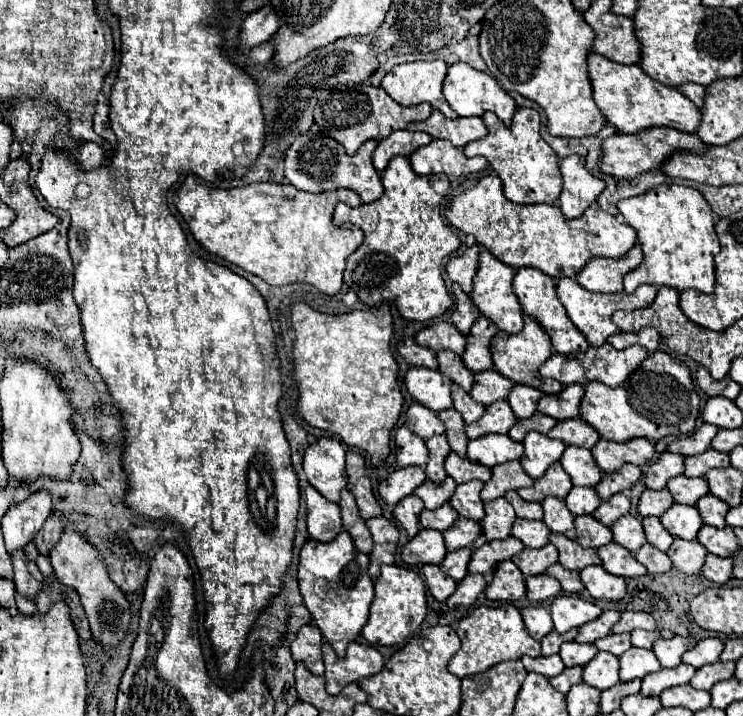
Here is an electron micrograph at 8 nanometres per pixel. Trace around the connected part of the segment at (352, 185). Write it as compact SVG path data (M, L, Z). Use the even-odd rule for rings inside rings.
M306 131L306 133L300 133L290 145L290 149L286 151L284 175L294 187L308 191L308 193L322 193L322 191L332 191L338 187L346 187L346 189L356 191L362 203L372 203L384 193L382 179L372 165L372 153L376 145L378 145L376 139L366 141L358 149L356 155L348 155L346 149L342 149L342 143L334 141L332 137Z

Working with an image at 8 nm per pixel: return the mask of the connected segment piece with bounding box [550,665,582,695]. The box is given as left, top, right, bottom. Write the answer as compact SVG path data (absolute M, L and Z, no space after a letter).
M570 667L570 669L564 669L558 677L552 677L550 679L550 683L552 683L552 687L554 689L558 689L560 693L568 693L570 691L570 687L572 685L576 685L576 683L580 683L582 681L582 667Z

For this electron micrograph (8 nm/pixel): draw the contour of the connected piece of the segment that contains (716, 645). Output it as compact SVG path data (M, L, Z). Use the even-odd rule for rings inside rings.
M708 637L708 639L698 641L698 645L694 649L686 651L686 655L682 657L682 661L688 663L688 665L694 665L698 669L702 665L716 663L720 659L722 649L724 649L724 643L718 637Z

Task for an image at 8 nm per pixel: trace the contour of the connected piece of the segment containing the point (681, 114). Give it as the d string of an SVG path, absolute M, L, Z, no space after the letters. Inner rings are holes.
M590 53L588 71L594 91L594 101L620 133L638 133L650 127L672 127L684 133L696 133L702 121L700 109L678 89L666 87L650 79L640 65L620 65L602 55Z

